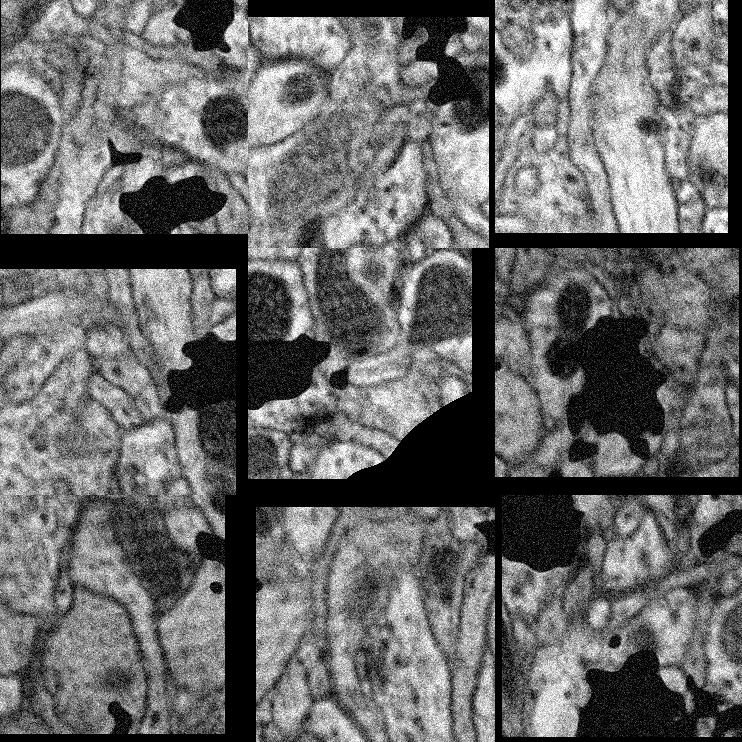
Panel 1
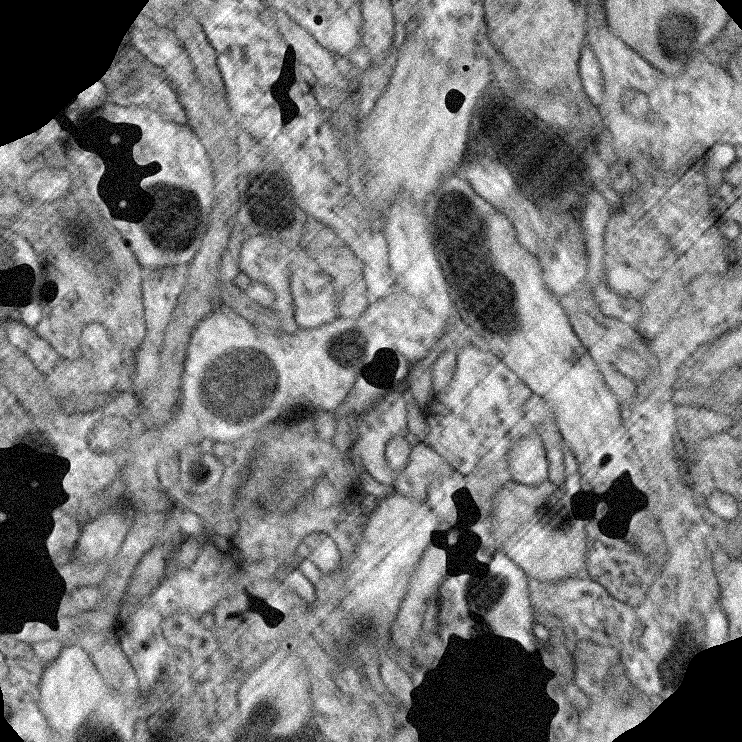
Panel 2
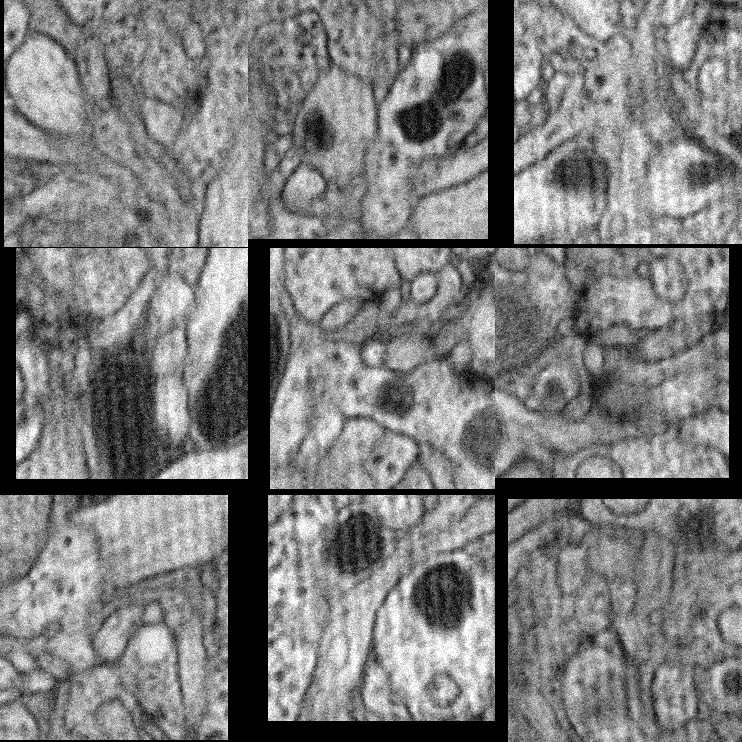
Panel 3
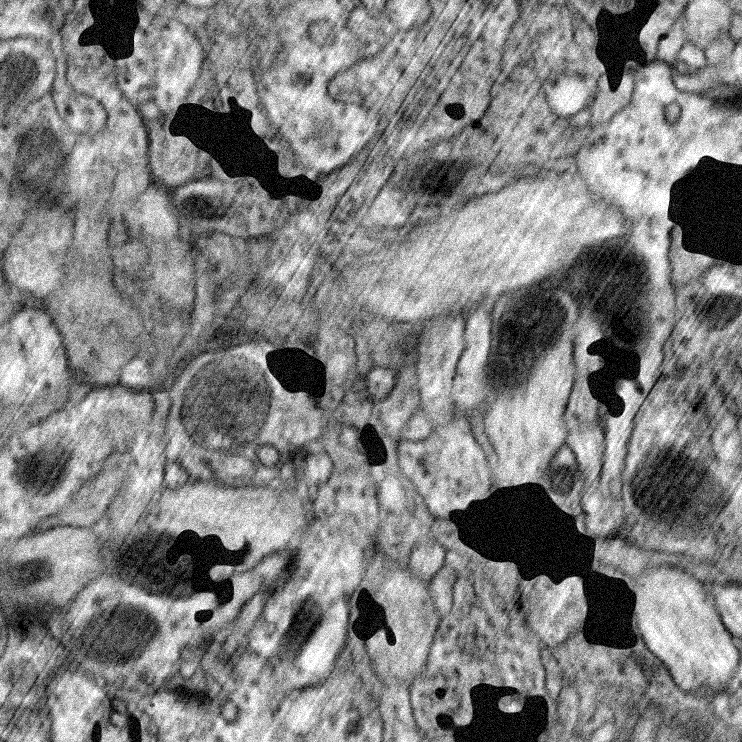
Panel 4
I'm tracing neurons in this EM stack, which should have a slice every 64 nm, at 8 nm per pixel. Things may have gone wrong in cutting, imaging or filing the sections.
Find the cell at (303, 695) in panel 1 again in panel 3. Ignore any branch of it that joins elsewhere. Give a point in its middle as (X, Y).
(108, 639)

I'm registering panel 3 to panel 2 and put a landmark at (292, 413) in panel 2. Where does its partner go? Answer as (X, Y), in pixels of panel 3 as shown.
(480, 384)

